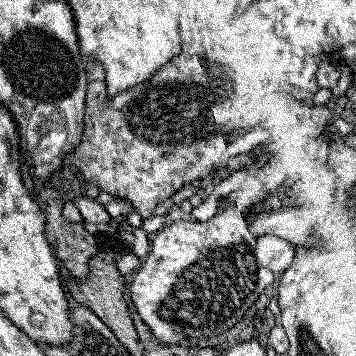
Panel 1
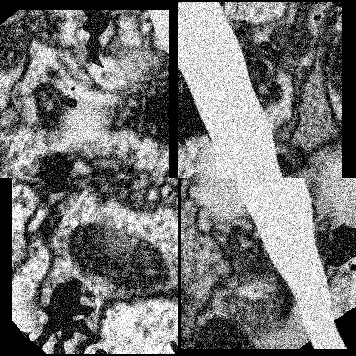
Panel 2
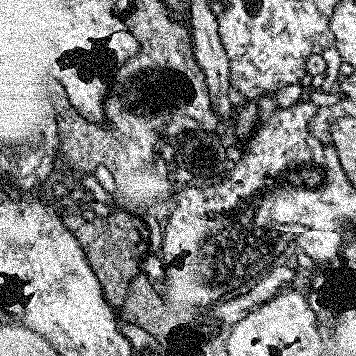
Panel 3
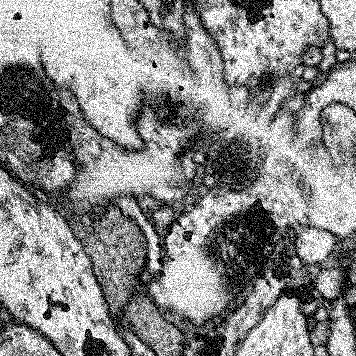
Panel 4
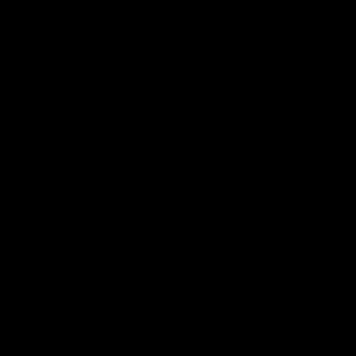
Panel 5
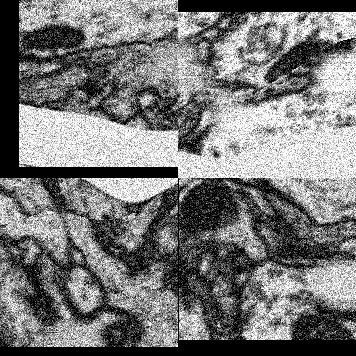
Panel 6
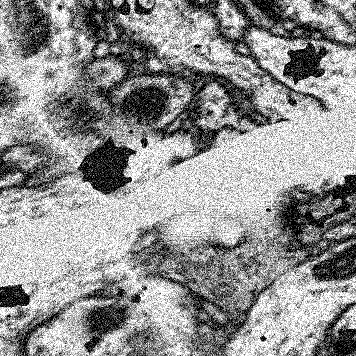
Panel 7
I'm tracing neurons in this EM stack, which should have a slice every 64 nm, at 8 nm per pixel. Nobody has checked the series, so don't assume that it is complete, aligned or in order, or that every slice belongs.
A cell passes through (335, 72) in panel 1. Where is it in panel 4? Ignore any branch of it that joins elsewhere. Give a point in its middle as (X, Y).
(313, 58)

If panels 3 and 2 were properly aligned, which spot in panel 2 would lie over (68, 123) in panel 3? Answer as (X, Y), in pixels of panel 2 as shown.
(201, 284)

